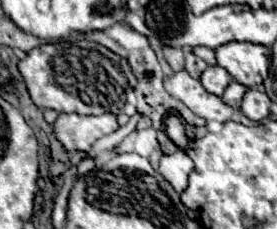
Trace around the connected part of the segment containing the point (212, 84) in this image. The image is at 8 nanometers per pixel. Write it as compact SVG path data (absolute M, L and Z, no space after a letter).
M219 65L207 67L207 69L203 71L203 75L201 75L203 87L205 87L209 93L213 93L213 95L221 95L231 81L233 81L233 77L231 77L223 67L219 67Z

